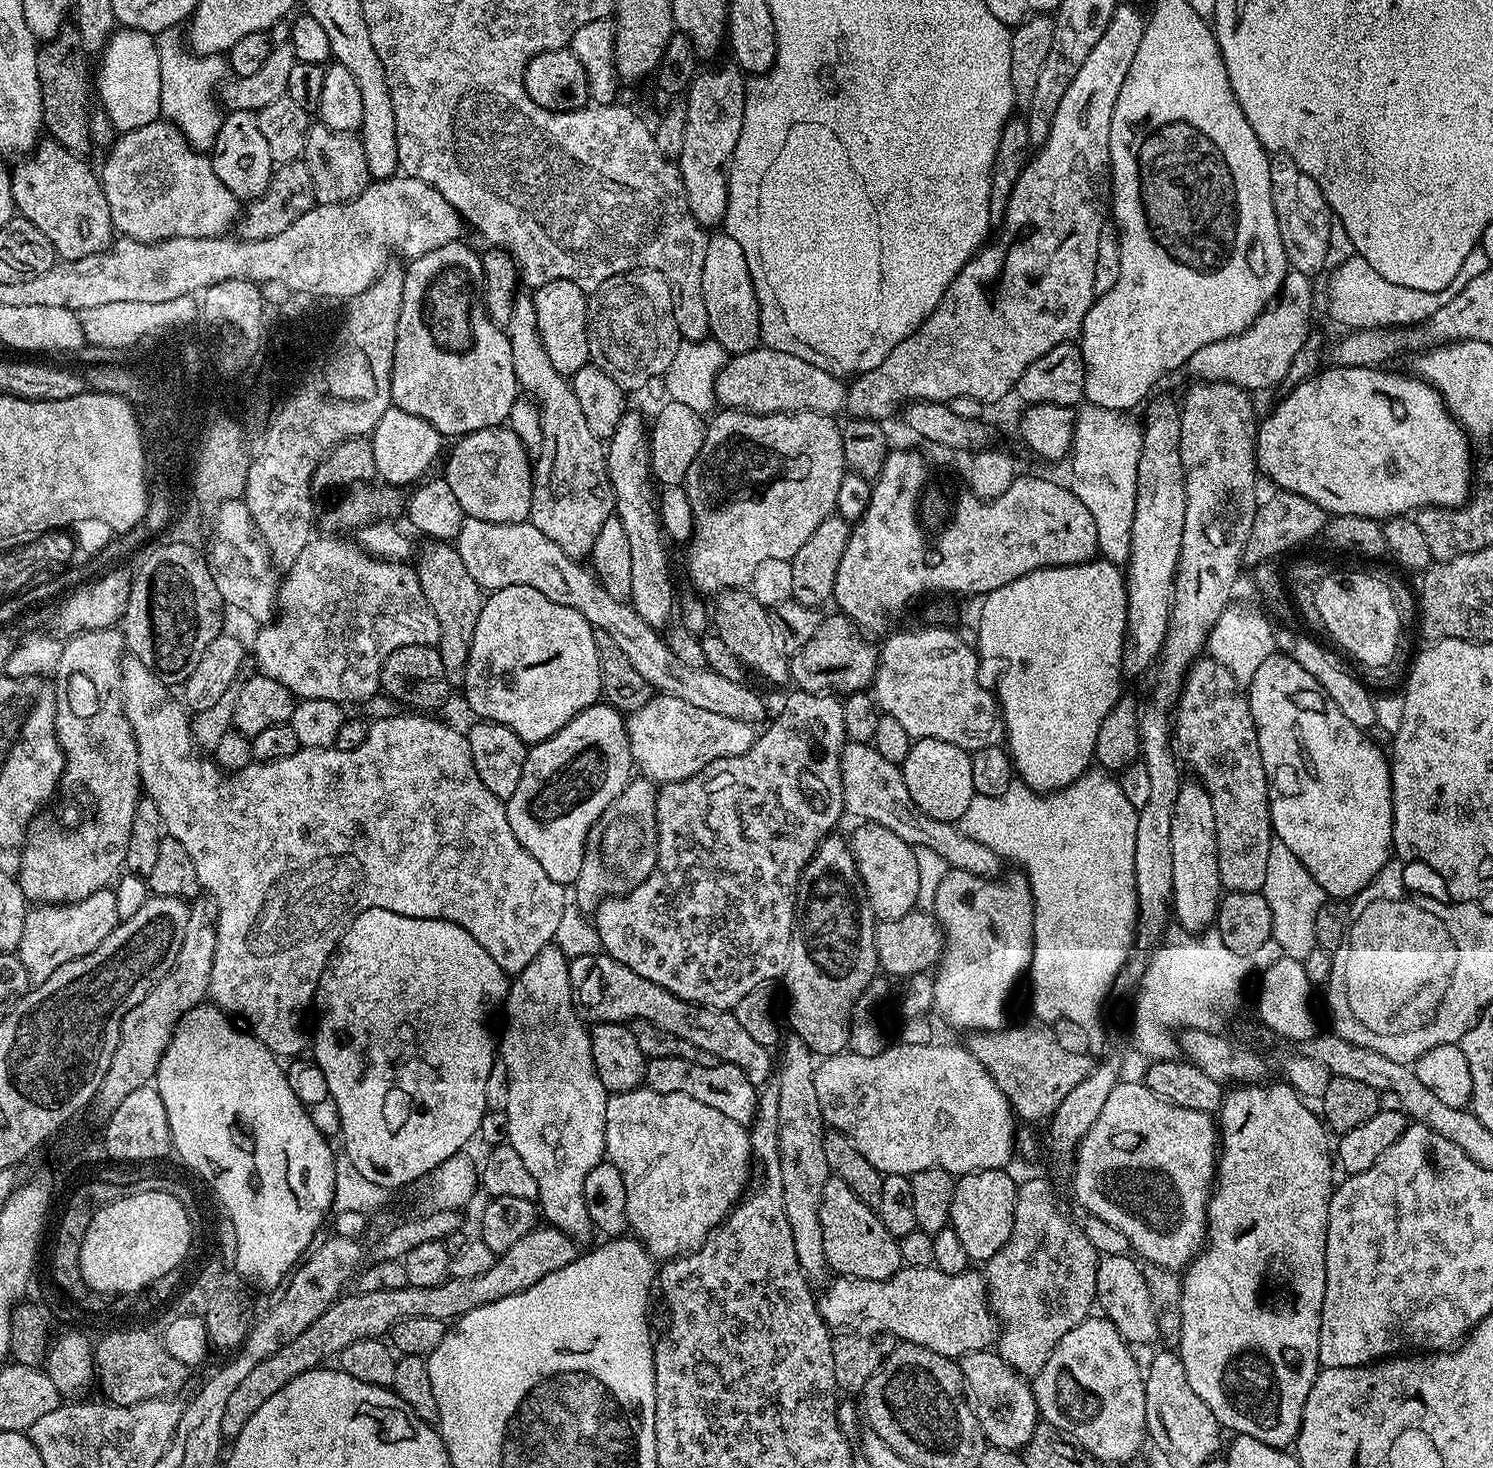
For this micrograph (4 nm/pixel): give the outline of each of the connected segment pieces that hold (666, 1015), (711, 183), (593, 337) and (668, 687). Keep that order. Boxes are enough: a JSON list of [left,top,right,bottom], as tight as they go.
[[568,951,774,1086],[678,63,746,230],[588,268,682,390],[454,517,764,726]]

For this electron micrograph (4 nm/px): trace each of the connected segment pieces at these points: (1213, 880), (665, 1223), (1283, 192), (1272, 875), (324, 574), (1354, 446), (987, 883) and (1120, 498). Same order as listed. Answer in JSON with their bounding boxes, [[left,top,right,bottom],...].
[[1170,783,1222,933],[604,1086,754,1261],[1270,155,1334,274],[1263,842,1326,961],[256,538,440,706],[1256,366,1474,521],[931,868,1036,1032],[1070,402,1144,565]]

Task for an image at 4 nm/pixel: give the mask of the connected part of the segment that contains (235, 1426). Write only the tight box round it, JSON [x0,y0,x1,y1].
[222,1226,577,1438]

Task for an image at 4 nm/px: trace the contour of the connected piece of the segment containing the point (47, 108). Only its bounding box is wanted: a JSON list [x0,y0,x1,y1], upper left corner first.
[38,26,94,154]

